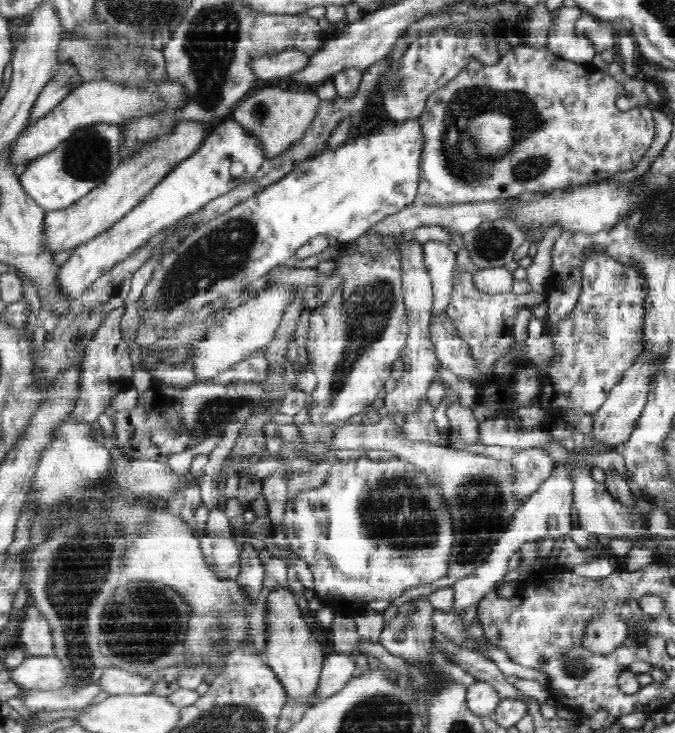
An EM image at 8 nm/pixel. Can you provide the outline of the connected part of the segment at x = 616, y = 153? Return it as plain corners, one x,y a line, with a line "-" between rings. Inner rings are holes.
525,44
518,45
516,47
512,47
508,51
508,53
499,60
497,64
490,66
483,65
480,62
475,62
474,60
472,60
472,62
470,62
463,71
460,71
460,74
456,75
456,78
450,79
443,87
440,87
438,90
435,90
435,92
427,98
427,103
424,112
422,112
422,114
418,118
419,123
422,126
422,135
424,135
424,147
421,150
419,186
417,188
416,199
418,201
422,200
422,202
424,202
426,205
460,205
465,203
491,201
496,200
497,198
507,199
517,197
519,194
527,192
548,193
552,190
568,189
572,188
572,186
587,185
588,182
591,181
605,180
609,176
612,176
617,172
626,172
627,170
632,170
633,168
636,168
638,164
640,164
640,160
642,160
642,158
645,157
646,152
650,150
650,146
652,146
656,137
656,130
655,122
653,119
653,113
650,109
639,106
634,107
633,109
628,109
626,111
621,110
617,107
620,102
626,102
625,97
626,94
622,84
614,80
614,78
612,78
612,75
609,76
608,74
605,74
604,72
596,69
595,66
591,63
577,64
566,59
562,59
560,56
554,55
554,52
550,52
550,50
548,50
548,47
540,48

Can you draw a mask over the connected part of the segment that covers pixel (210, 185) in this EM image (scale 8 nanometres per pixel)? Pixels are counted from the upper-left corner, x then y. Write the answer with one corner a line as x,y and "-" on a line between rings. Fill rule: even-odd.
233,118
222,125
206,138
194,154
168,172
150,194
116,222
116,225
71,250
68,262
62,264
58,272
58,286
64,298
78,298
92,286
92,283
106,275
116,263
128,258
155,234
255,176
262,163
266,161
265,154
260,149
260,142
240,127

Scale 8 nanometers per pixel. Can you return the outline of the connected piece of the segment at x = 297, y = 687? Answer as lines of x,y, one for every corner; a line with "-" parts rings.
278,588
266,598
266,663
280,678
287,699
302,701
305,708
319,703
315,700
315,690
319,683
320,671
325,659
324,652
314,640
306,620
300,614
294,594
288,588

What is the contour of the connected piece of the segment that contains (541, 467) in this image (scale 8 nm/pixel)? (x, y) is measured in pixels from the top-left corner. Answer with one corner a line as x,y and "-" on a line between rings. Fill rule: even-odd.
522,448
517,449
517,453
512,460
514,461
514,471
516,471
516,474
514,474
514,482
512,482
512,485
514,485
512,486
512,491
514,491
514,496
516,496
518,501
526,502
529,496
535,494
536,490
552,475
552,472
555,470
555,465
547,454
540,452
538,454
538,460
536,460
538,466
526,466
526,450
522,450

